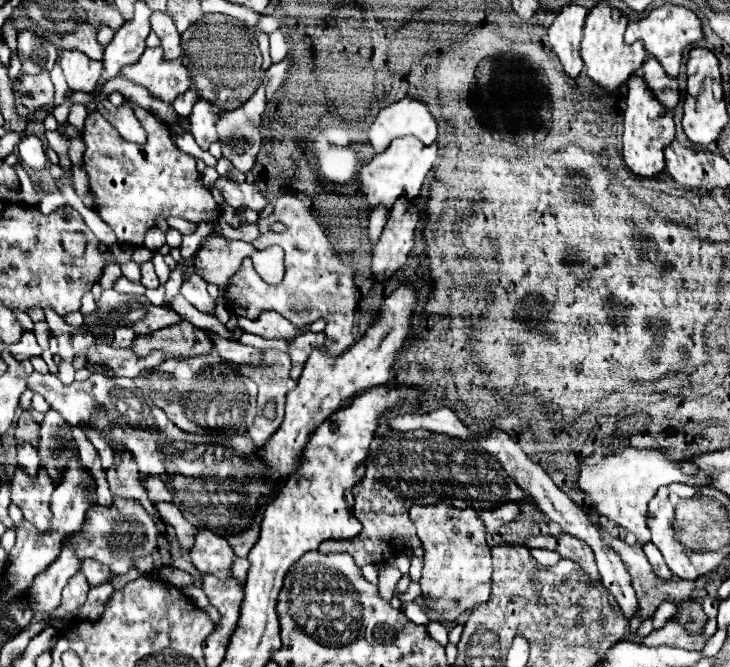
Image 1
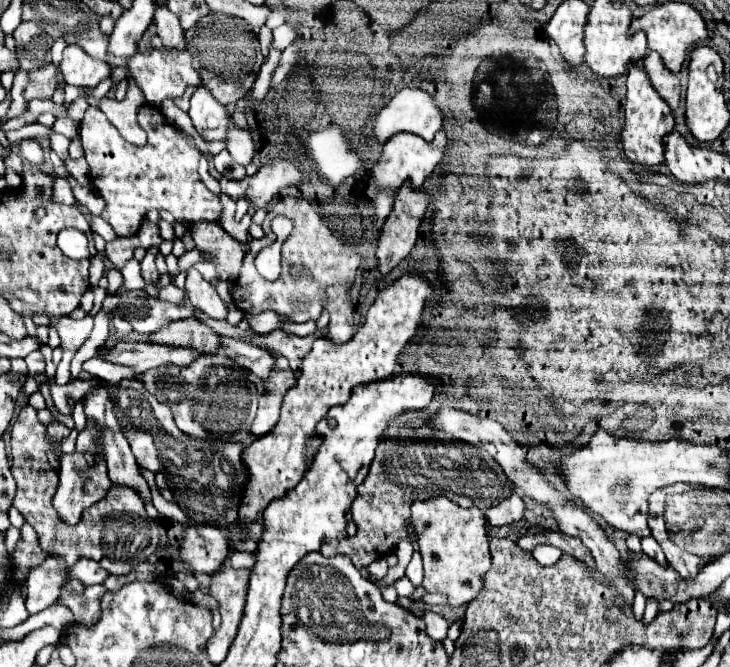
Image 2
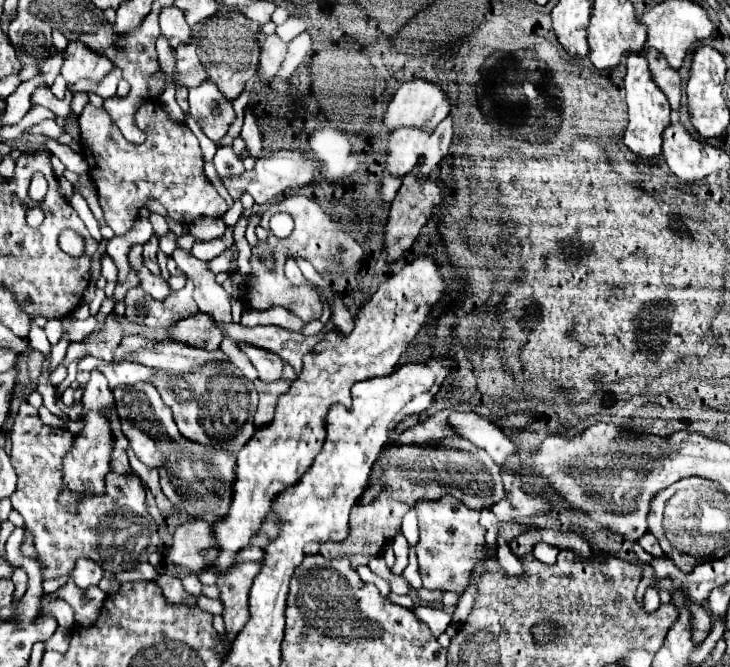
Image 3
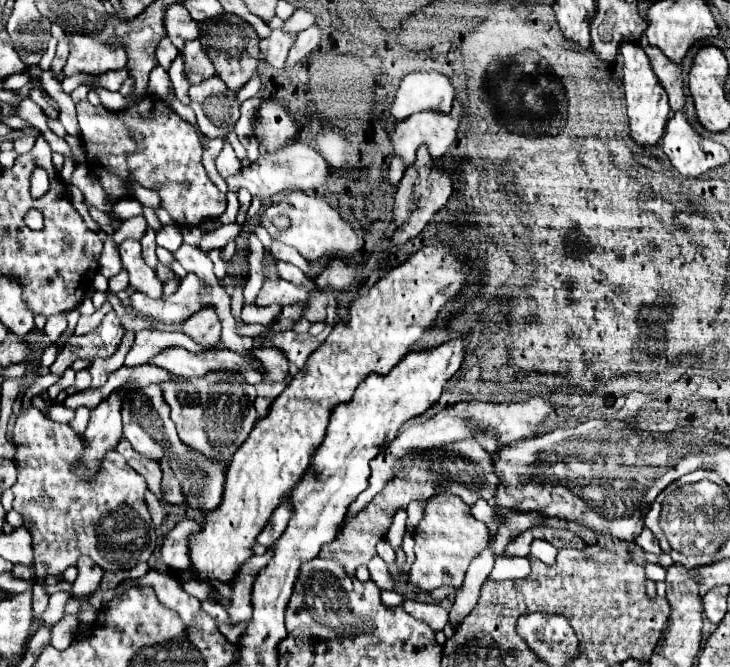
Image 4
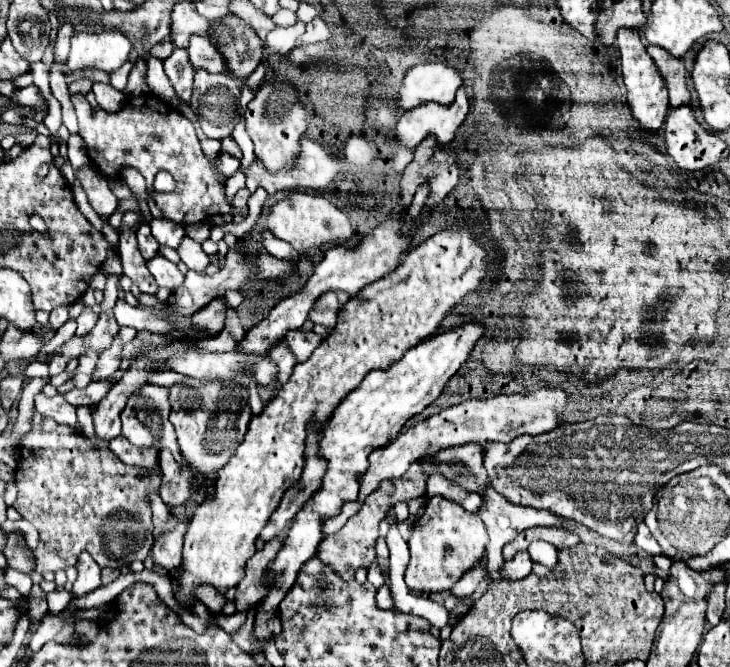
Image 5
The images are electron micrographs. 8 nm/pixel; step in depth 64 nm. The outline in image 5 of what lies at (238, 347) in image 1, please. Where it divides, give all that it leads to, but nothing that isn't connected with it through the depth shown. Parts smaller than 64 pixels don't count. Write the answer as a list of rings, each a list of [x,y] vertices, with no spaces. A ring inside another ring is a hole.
[[[282,342],[278,344],[278,348],[270,350],[270,360],[274,360],[278,364],[278,382],[284,384],[290,378],[290,372],[294,368],[294,364],[298,362],[296,356],[292,354],[292,350]]]

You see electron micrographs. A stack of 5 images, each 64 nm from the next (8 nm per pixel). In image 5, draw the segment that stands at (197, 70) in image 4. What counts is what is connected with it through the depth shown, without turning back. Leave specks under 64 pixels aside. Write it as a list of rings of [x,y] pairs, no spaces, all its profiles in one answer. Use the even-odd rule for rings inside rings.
[[[194,36],[190,40],[188,54],[194,68],[206,68],[208,72],[224,72],[224,74],[230,72],[226,60],[218,52],[218,48],[210,42],[208,36]]]

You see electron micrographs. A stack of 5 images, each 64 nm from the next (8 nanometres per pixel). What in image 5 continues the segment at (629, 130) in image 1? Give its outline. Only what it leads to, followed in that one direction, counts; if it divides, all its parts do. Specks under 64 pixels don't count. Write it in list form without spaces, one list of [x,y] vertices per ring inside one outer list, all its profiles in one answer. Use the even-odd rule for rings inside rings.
[[[620,28],[618,48],[620,48],[620,60],[622,60],[622,76],[628,90],[628,104],[632,106],[634,118],[640,122],[644,130],[658,130],[668,116],[670,104],[666,96],[666,82],[662,80],[658,66],[654,66],[654,60],[646,52],[646,46],[642,44],[640,28]]]

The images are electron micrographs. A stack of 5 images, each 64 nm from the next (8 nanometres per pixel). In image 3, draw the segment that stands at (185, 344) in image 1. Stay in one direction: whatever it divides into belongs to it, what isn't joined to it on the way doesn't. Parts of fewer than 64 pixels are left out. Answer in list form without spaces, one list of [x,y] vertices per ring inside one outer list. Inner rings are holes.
[[[198,312],[180,324],[172,326],[170,338],[176,338],[178,342],[186,342],[194,348],[204,350],[218,350],[220,348],[220,328],[216,326],[216,320],[210,314]]]

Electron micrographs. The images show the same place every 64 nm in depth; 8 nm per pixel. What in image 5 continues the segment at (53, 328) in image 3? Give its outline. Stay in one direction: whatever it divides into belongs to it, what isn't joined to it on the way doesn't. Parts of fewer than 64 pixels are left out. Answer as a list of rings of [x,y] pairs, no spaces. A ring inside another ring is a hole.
[[[58,306],[50,312],[50,328],[60,328],[64,322],[68,320],[68,308],[66,306]]]

